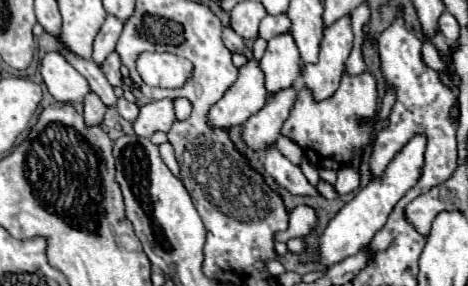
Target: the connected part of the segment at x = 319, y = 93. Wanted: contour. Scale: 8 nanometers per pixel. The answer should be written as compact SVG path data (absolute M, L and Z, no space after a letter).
M343 16L323 30L319 60L315 64L303 66L305 86L313 92L315 100L329 98L337 90L351 48L353 48L351 16Z

